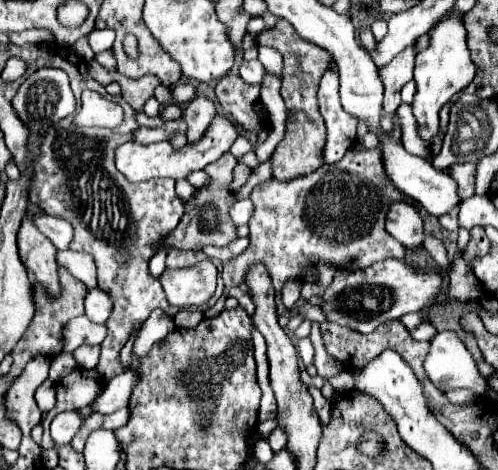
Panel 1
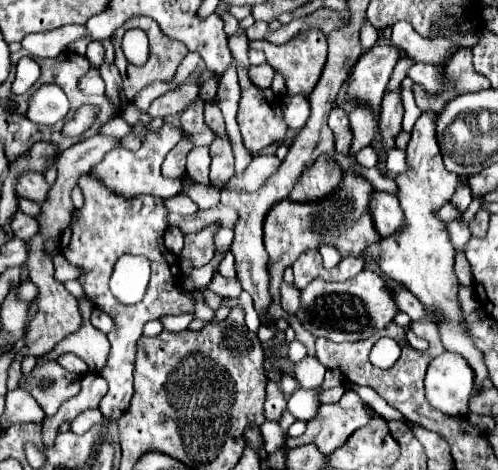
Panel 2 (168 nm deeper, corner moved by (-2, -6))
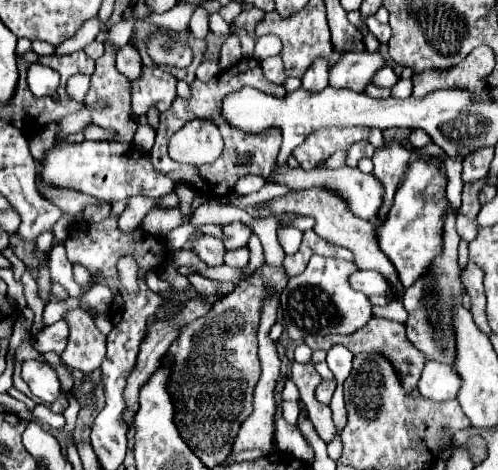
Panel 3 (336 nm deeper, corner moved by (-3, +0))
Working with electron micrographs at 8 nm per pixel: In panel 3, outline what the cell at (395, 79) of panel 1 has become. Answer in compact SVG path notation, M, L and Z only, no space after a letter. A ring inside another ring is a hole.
M387 142L387 148L385 150L373 154L373 164L375 164L373 176L383 184L383 190L385 190L383 192L383 206L379 208L377 226L379 226L379 222L383 222L383 218L387 218L387 210L391 210L391 202L393 202L395 190L399 188L399 182L403 182L403 174L407 172L407 162L411 162L411 152L407 152L401 142Z

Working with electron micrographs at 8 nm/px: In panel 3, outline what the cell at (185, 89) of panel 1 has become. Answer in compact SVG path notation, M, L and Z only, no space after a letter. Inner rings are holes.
M231 34L223 48L221 48L221 56L219 56L219 66L225 70L229 66L235 66L241 60L241 40L237 34Z

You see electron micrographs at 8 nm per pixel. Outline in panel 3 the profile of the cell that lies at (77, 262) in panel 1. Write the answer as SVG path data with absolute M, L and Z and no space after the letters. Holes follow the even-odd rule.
M55 242L55 246L51 248L49 272L51 272L51 282L59 284L69 296L79 296L81 294L81 286L73 280L71 262L67 262L67 256L65 256L65 250L63 250L61 242Z

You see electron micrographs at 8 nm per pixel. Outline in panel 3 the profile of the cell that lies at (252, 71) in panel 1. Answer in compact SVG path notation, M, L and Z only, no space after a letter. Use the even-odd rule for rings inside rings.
M273 56L273 58L267 58L260 62L261 68L263 68L264 76L275 84L285 84L287 76L285 76L285 70L283 70L283 60L281 56Z

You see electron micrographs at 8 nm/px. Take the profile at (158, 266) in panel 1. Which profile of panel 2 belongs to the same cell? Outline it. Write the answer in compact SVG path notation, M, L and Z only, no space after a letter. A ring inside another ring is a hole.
M170 226L170 228L166 230L166 234L164 234L164 244L166 244L168 252L172 252L174 256L180 256L180 252L182 252L182 244L184 244L184 236L182 236L180 228Z

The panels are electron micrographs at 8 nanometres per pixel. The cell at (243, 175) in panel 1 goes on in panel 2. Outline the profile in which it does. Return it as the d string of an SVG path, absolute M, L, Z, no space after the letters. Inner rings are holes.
M187 173L183 176L183 184L187 194L199 209L208 209L220 203L220 189L212 185L203 185L193 182Z

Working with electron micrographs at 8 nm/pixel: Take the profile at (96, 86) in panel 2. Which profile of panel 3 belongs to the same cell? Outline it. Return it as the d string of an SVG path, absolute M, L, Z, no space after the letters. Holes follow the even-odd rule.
M73 76L67 82L67 96L79 104L83 104L87 90L89 90L89 76Z

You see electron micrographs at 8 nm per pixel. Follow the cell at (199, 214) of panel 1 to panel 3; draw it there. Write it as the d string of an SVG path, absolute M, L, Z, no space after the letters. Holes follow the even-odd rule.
M201 236L193 242L195 254L209 266L219 266L223 264L223 256L227 252L223 240L215 238L215 236Z

